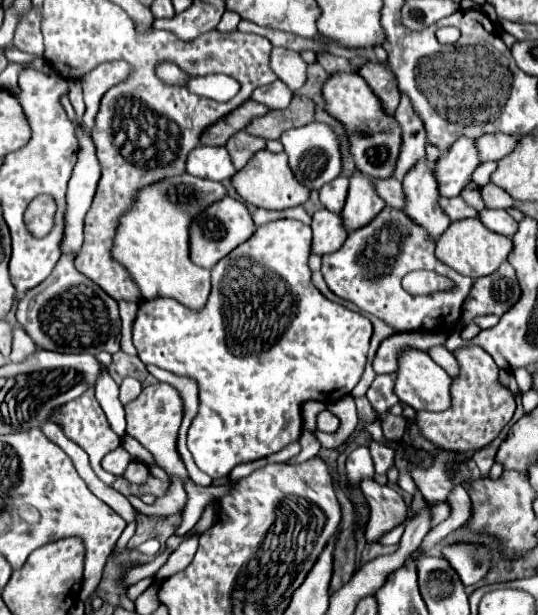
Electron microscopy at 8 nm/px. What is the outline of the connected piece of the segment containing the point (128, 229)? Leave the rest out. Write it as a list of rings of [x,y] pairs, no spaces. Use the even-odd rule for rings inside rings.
[[[180,175],[172,177],[170,181],[160,181],[156,185],[144,187],[136,203],[128,213],[124,213],[120,227],[114,237],[114,257],[130,271],[134,281],[138,283],[144,299],[156,299],[156,297],[170,297],[178,299],[178,303],[186,305],[188,309],[200,311],[210,295],[210,271],[194,265],[190,261],[190,223],[200,215],[204,209],[208,209],[212,203],[220,201],[226,197],[226,187],[222,183],[210,181],[210,179],[200,179],[194,175]]]

